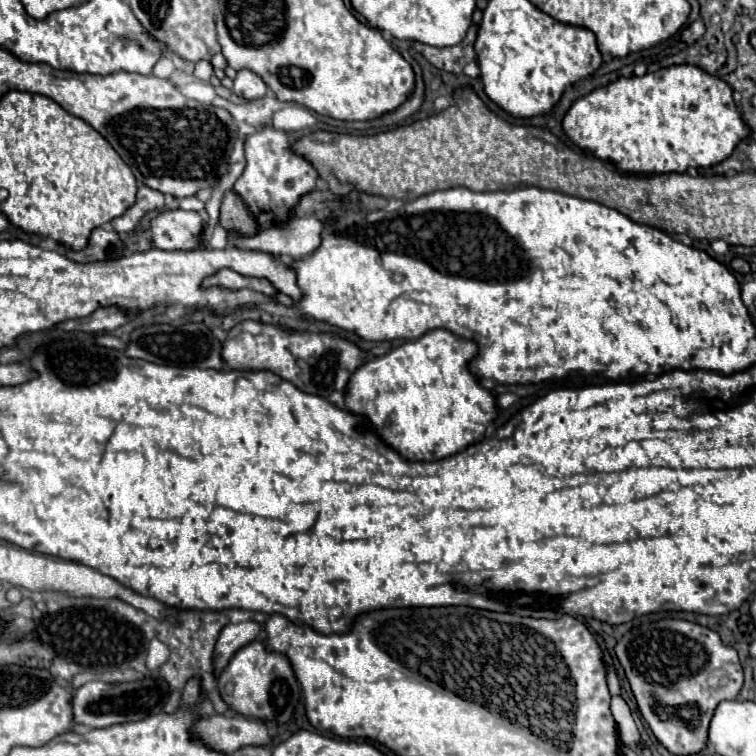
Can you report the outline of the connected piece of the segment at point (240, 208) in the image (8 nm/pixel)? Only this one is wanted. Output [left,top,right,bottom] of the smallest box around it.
[219,192,257,236]

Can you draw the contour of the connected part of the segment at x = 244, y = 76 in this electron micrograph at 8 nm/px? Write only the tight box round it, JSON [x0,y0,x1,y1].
[233,70,267,100]

